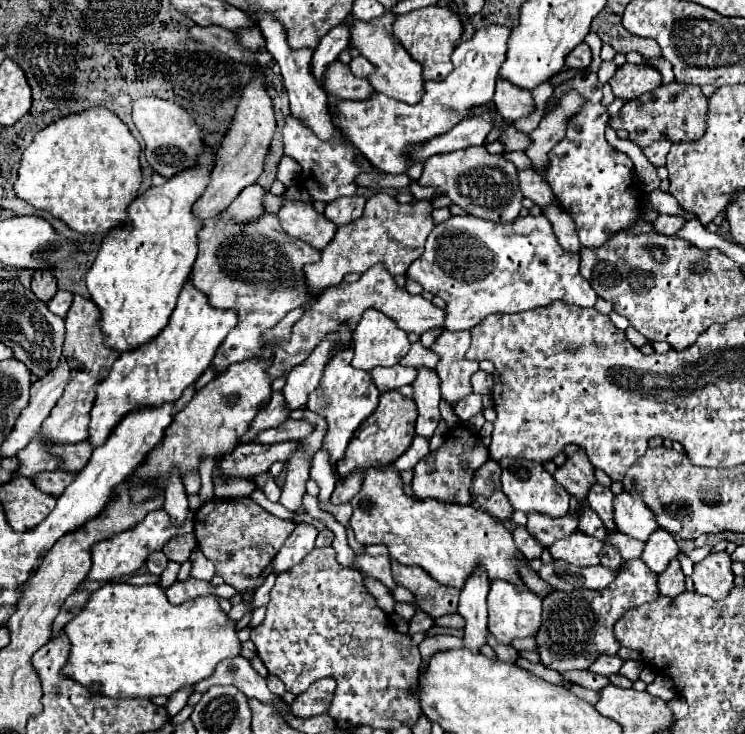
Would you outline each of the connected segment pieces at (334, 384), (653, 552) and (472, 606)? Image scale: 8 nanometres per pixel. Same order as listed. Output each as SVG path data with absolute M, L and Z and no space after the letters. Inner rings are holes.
M352 347L338 351L330 361L330 365L324 369L320 385L308 395L308 403L306 403L310 411L322 415L328 421L328 433L324 437L322 447L330 453L332 463L344 457L350 437L354 435L358 425L378 407L378 397L380 397L380 391L372 383L370 373L352 367L352 357L354 357Z
M658 529L658 533L652 533L648 537L648 541L644 543L642 561L654 573L662 573L662 569L666 569L668 561L674 559L676 553L678 553L676 539L672 539L672 535L666 533L666 529Z
M486 573L476 577L470 577L460 593L458 601L458 613L464 617L466 625L464 627L464 647L480 653L480 647L486 645L488 639L488 609L486 609L486 597L490 591L490 583ZM470 581L480 581L480 583L470 583Z

